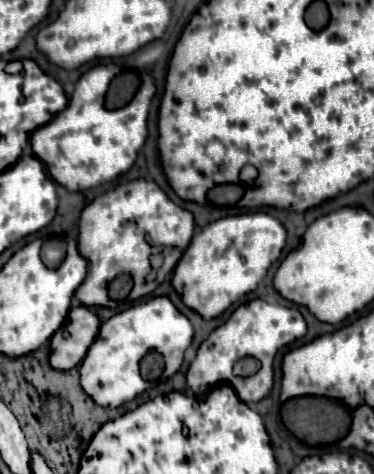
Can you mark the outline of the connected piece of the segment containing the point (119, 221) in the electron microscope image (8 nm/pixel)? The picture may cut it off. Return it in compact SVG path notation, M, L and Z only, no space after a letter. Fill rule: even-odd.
M133 180L133 182L121 184L115 190L105 192L103 196L95 198L91 204L85 206L85 210L81 212L81 218L79 218L79 236L77 236L79 254L89 262L89 274L75 292L77 302L83 306L89 306L89 308L95 308L95 306L111 308L111 300L107 298L107 284L117 274L129 274L133 278L130 300L147 296L171 274L173 266L177 264L177 260L181 258L181 254L185 252L185 248L193 236L193 228L195 228L195 224L193 224L191 212L173 204L167 198L167 194L153 180ZM153 256L161 256L159 268L155 268L151 264Z

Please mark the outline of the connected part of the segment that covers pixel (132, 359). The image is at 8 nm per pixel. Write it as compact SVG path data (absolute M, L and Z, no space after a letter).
M159 296L149 302L135 304L101 324L97 340L89 346L89 352L79 366L81 388L103 408L123 406L125 402L133 400L135 396L151 388L151 384L143 380L139 374L139 362L147 356L147 352L155 350L163 356L165 360L163 378L169 378L183 364L183 354L185 348L191 344L191 338L193 338L191 322L171 304L169 298Z

